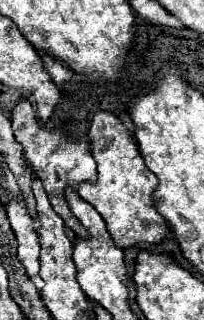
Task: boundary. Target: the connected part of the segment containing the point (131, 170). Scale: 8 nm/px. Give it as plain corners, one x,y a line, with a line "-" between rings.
97,112
89,124
89,138
93,142
93,158
97,162
97,182
79,182
77,194
85,198
107,222
109,234
121,248
137,244
159,244
165,238
167,222
157,212
151,192
157,186
155,174
145,166
135,138
125,124
111,112

